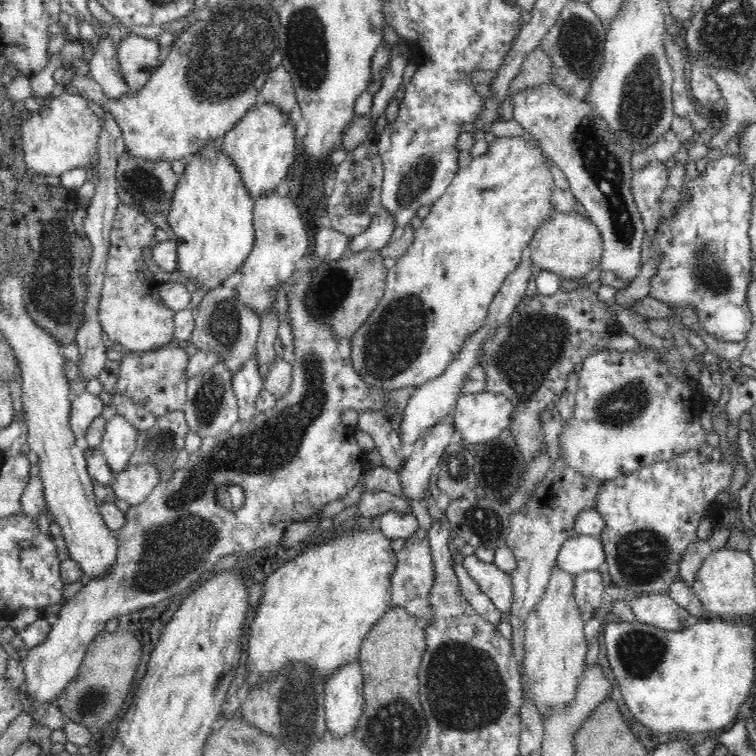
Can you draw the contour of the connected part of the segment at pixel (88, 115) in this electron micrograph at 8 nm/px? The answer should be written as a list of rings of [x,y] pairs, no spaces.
[[[64,92],[56,97],[50,97],[42,102],[40,110],[31,113],[31,117],[21,126],[21,141],[26,166],[33,172],[44,174],[44,176],[60,176],[73,168],[90,168],[90,162],[98,150],[101,130],[101,119],[88,107],[88,101],[82,95]]]

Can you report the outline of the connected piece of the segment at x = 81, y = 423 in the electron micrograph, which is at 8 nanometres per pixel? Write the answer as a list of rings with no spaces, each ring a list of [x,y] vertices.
[[[88,391],[77,396],[72,402],[69,422],[76,443],[84,450],[88,446],[86,441],[87,431],[90,429],[92,422],[102,415],[104,406],[100,396],[94,396]]]

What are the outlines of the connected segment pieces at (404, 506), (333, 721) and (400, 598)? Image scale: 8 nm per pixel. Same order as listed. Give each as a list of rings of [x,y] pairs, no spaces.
[[[384,490],[365,492],[361,496],[357,507],[358,510],[355,515],[363,515],[370,518],[390,511],[406,514],[413,513],[410,503],[406,499]]]
[[[356,660],[341,666],[326,680],[326,728],[334,736],[346,736],[355,730],[364,712],[364,676],[362,665]]]
[[[421,527],[418,529],[413,536],[405,540],[404,548],[396,554],[396,568],[391,578],[391,604],[394,607],[406,609],[412,616],[421,620],[422,624],[428,625],[434,618],[432,607],[428,605],[428,594],[434,586],[436,573],[434,573],[434,561],[432,561],[432,551],[430,551],[429,532]]]

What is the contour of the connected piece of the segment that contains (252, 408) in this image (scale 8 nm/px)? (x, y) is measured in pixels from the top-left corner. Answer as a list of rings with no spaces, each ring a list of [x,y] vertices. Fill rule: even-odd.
[[[252,355],[233,376],[232,388],[238,399],[239,421],[250,422],[256,416],[256,399],[263,389],[258,359]]]

